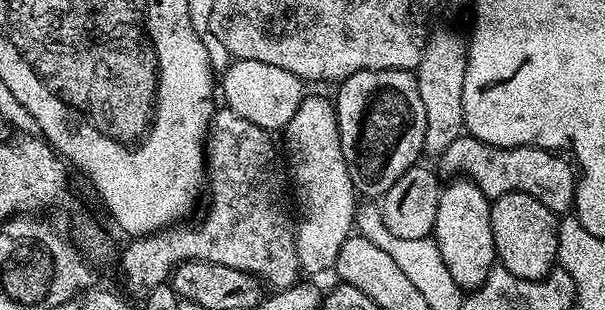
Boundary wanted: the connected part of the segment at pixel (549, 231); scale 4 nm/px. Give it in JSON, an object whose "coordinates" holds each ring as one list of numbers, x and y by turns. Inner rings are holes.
{"coordinates":[[511,192,502,194,498,199,491,201,492,209,490,210,490,230,494,230,494,246,496,247,496,258,499,267,510,270,518,278,527,280,541,280,557,267,558,261,558,223,557,213,552,212,538,198,530,198,530,194,521,192]]}

